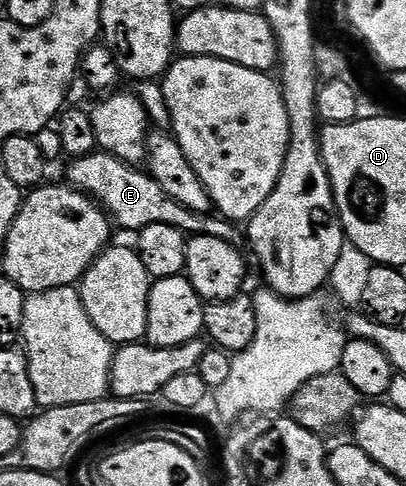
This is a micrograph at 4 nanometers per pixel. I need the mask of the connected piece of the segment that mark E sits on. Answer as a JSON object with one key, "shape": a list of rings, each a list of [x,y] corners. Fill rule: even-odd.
{"shape":[[[107,153],[87,155],[71,160],[67,165],[67,182],[76,190],[92,196],[104,208],[117,228],[125,227],[132,233],[139,233],[146,225],[174,225],[189,236],[209,235],[222,237],[222,241],[227,243],[237,242],[235,222],[216,213],[199,215],[178,205],[178,201],[174,201],[174,197],[170,197],[170,193],[166,193],[166,189],[162,189],[162,185],[158,185],[158,181],[154,181],[147,170],[139,166],[123,163],[118,157]]]}

